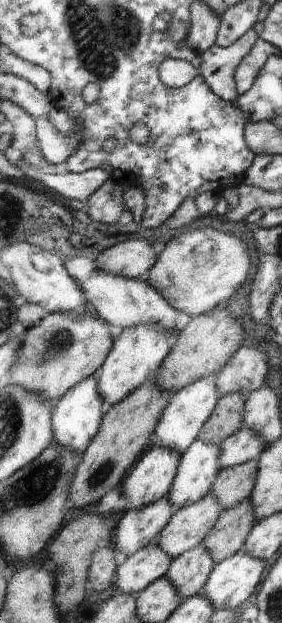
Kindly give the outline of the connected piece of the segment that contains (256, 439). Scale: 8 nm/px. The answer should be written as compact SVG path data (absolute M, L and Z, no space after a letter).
M244 426L237 434L226 438L219 448L218 468L221 470L247 461L257 461L266 446L262 437Z

